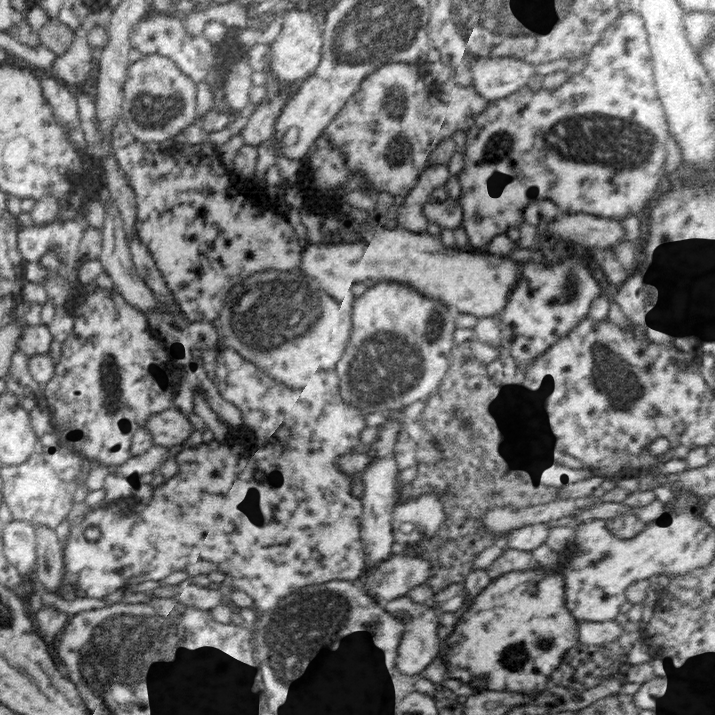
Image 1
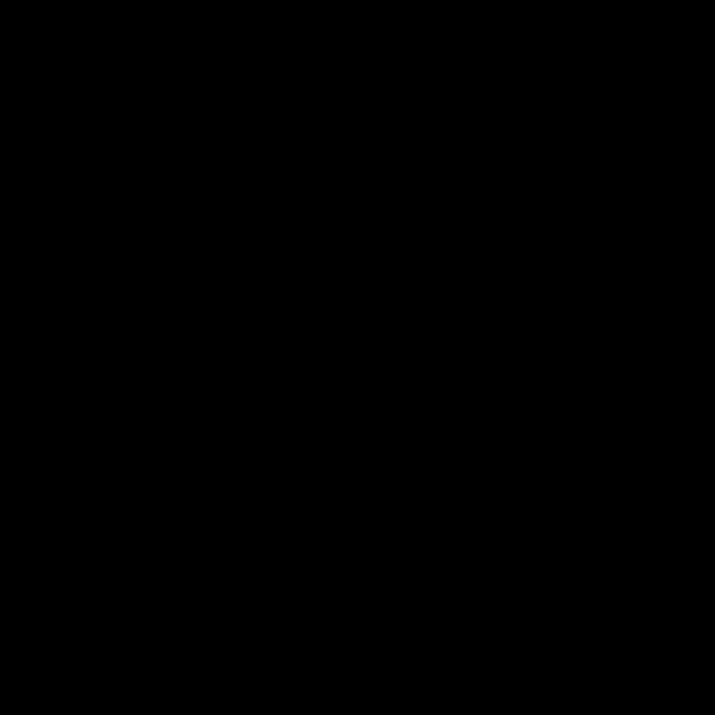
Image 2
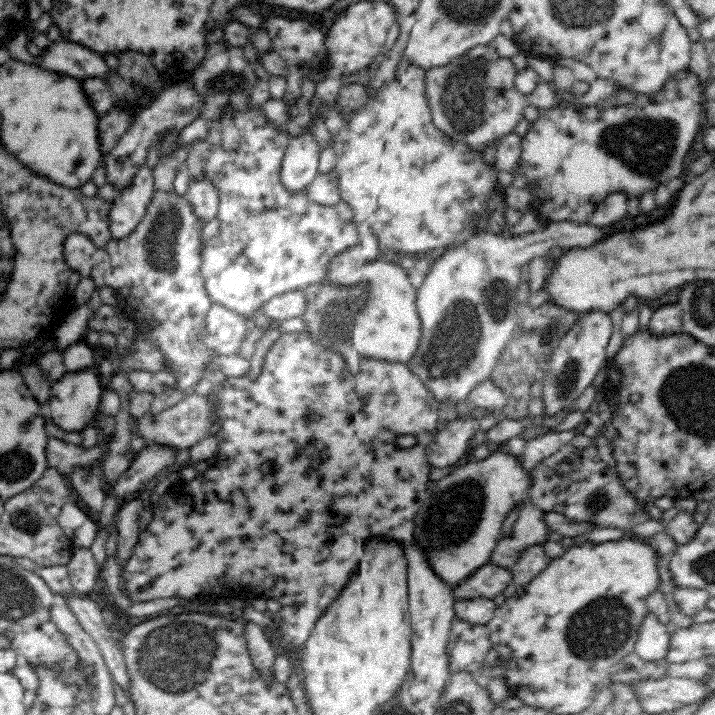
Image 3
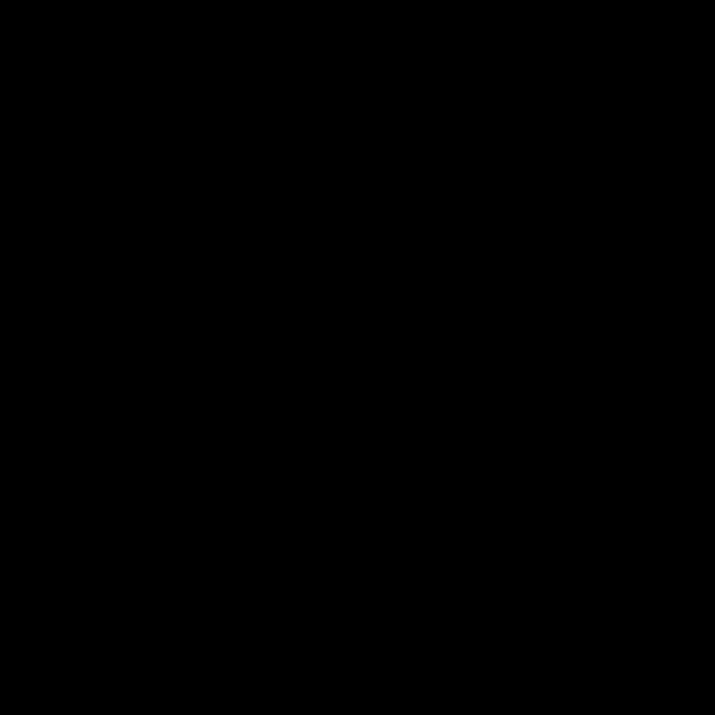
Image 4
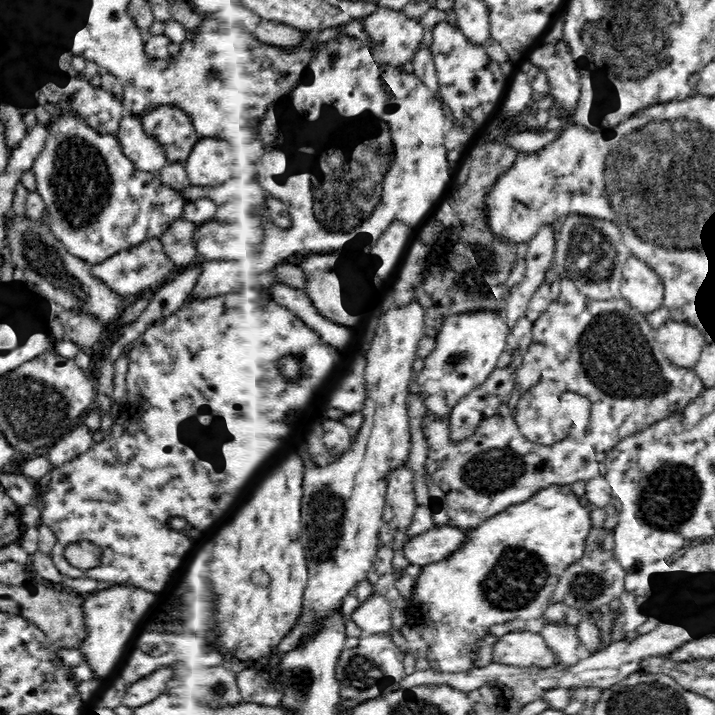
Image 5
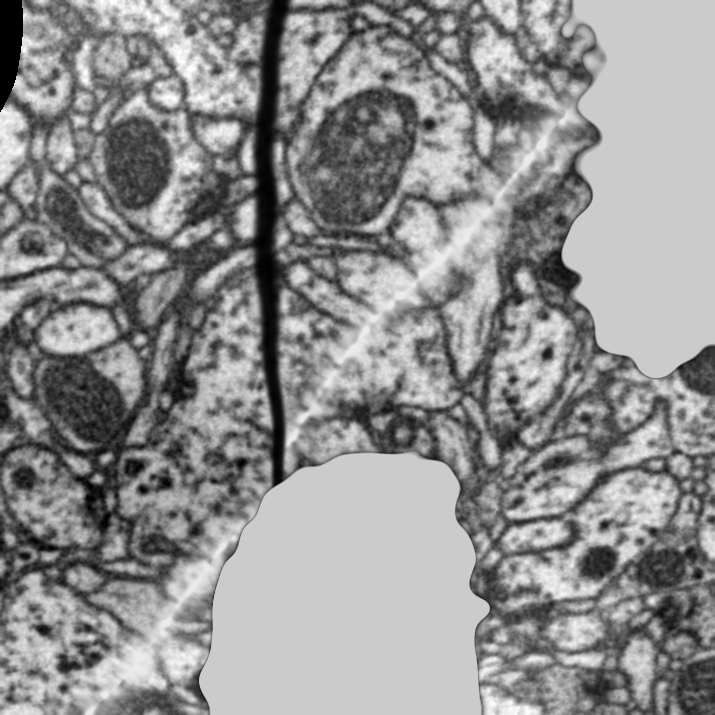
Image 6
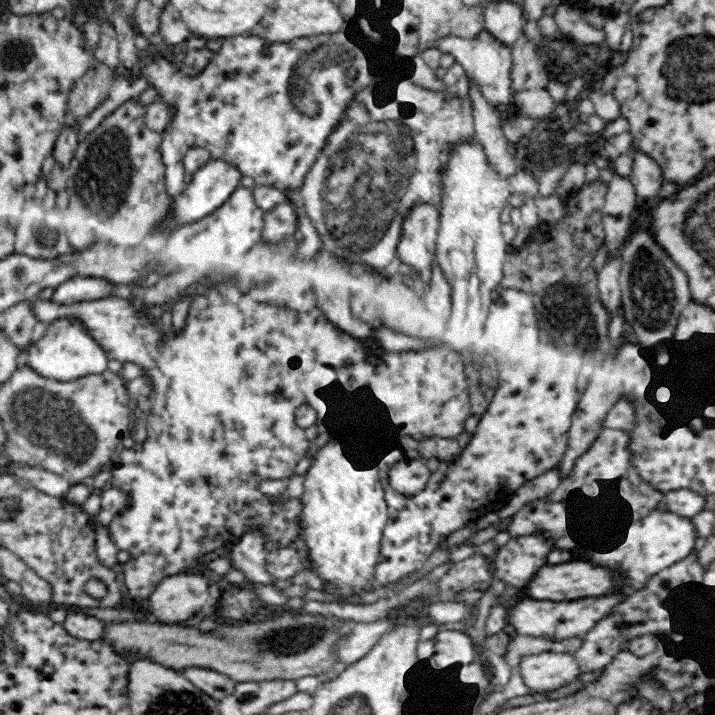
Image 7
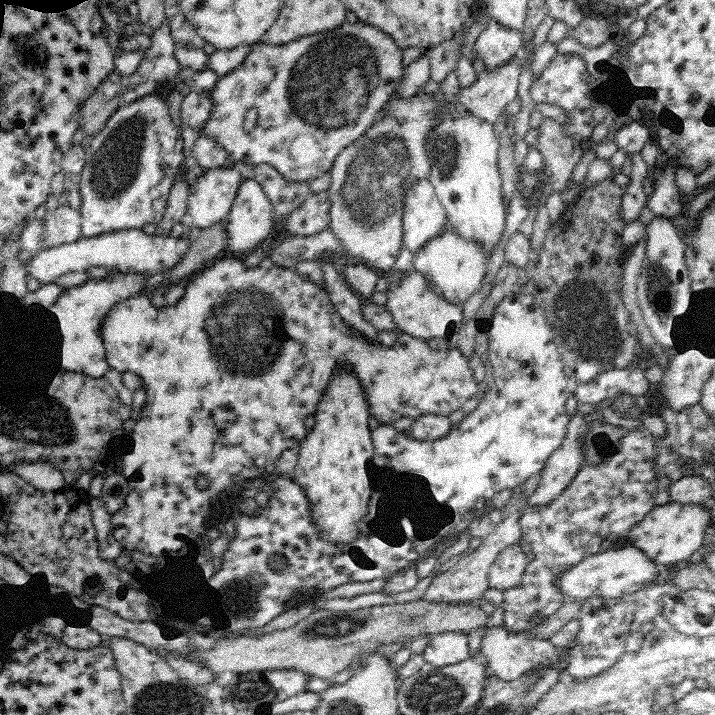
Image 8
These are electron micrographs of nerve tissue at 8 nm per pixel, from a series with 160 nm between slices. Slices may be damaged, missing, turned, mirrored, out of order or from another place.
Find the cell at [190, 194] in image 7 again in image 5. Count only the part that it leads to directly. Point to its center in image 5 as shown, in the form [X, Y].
[210, 164]

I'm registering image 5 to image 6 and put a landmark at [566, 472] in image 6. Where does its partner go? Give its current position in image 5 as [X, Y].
[494, 481]

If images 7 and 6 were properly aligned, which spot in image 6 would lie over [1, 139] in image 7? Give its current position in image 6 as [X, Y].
[26, 112]

